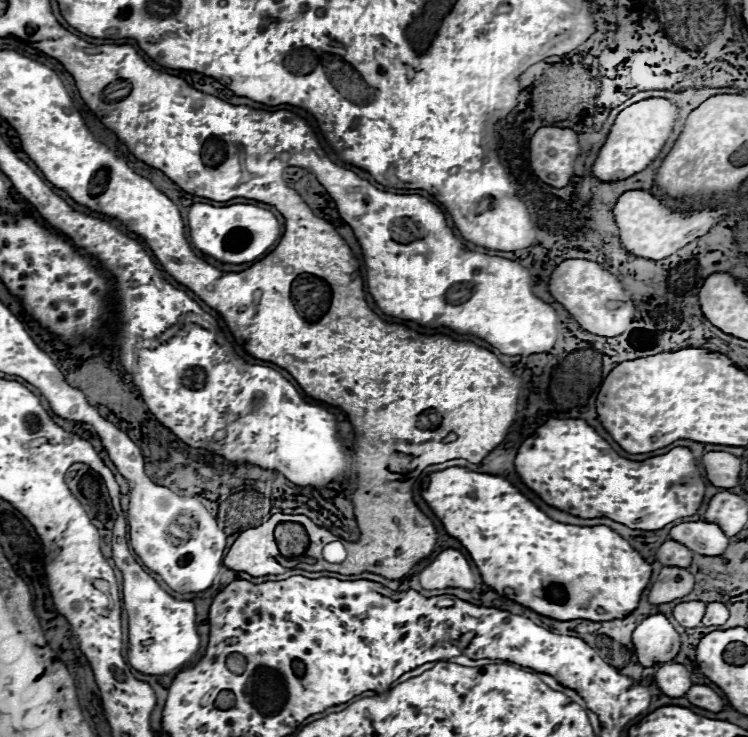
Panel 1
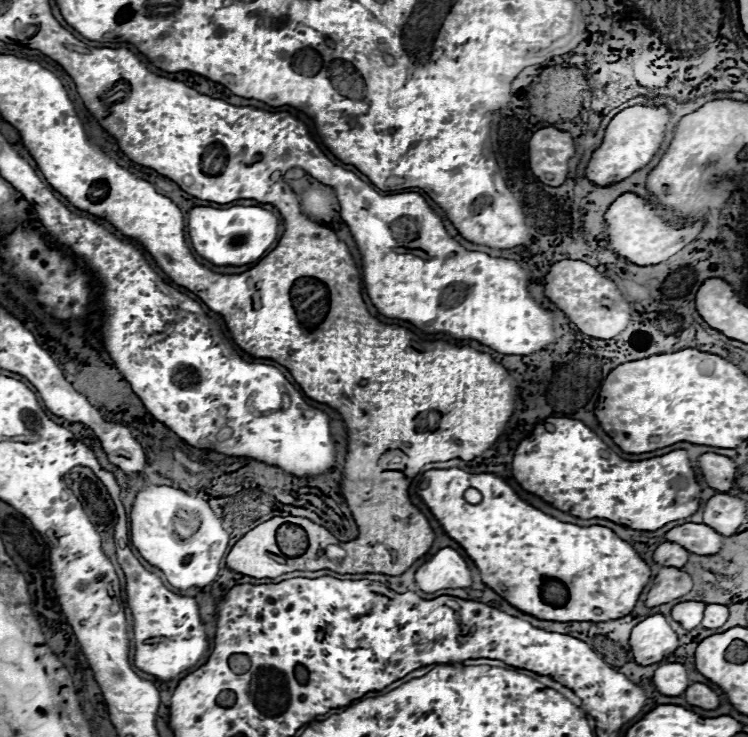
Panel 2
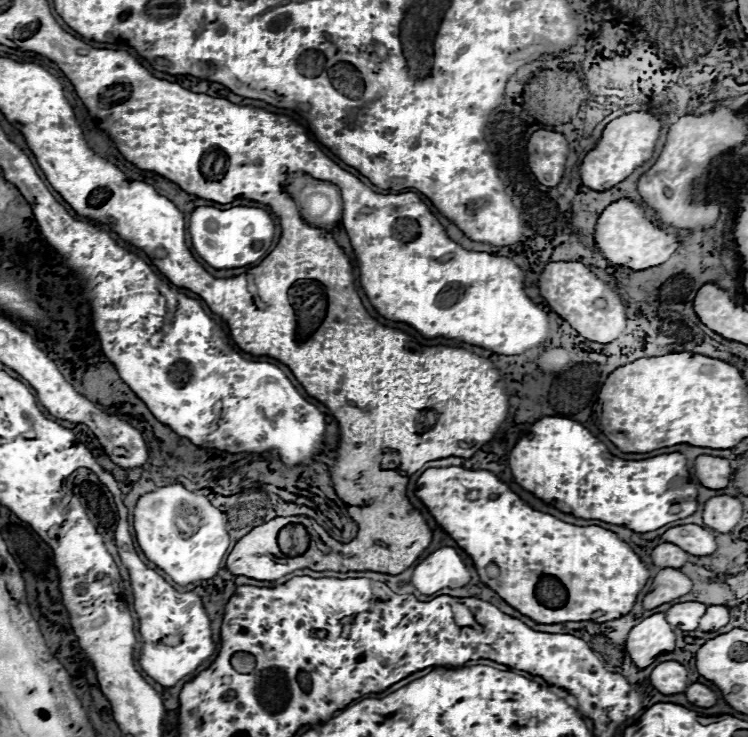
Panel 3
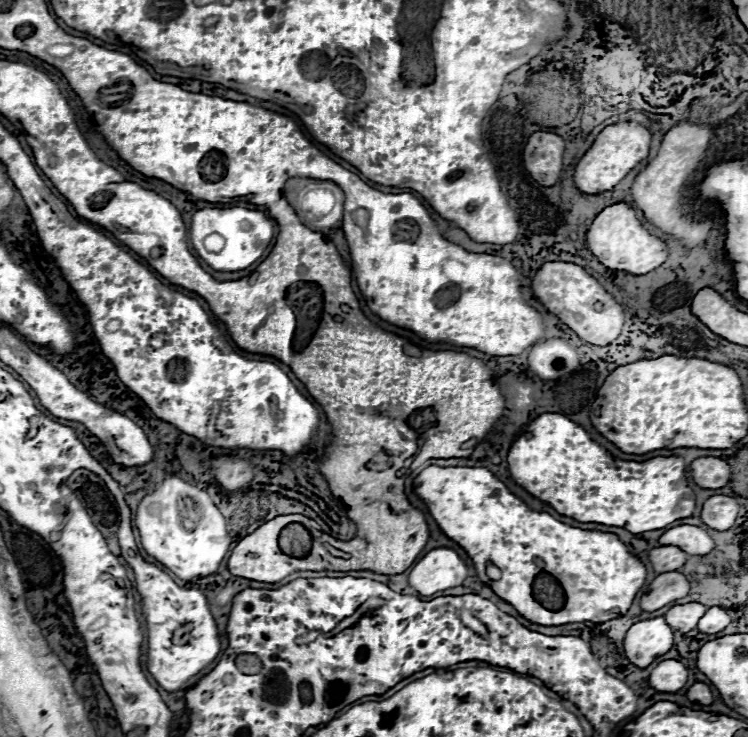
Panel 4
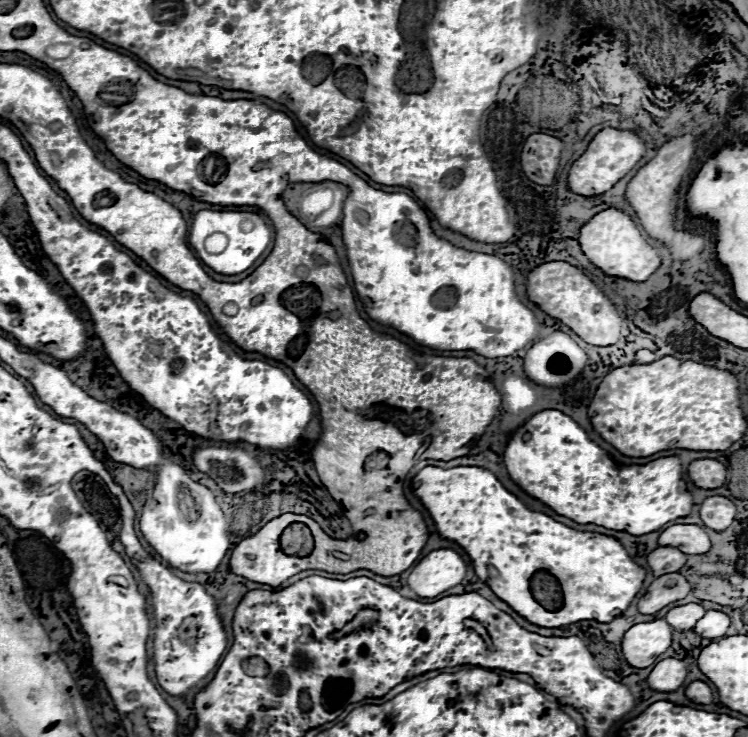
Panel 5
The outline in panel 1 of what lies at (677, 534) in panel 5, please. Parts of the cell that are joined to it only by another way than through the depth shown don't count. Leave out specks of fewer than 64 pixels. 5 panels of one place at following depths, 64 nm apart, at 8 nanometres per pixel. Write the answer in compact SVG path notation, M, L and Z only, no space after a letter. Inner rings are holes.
M684 522L670 530L670 540L692 548L702 556L720 556L728 546L728 536L710 522Z

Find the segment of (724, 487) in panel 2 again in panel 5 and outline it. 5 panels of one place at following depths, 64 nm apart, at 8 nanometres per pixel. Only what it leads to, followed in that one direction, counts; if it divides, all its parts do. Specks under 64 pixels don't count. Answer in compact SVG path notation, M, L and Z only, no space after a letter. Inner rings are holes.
M710 458L694 460L688 468L688 476L698 488L712 490L712 488L720 488L724 484L726 468L718 460L710 460Z

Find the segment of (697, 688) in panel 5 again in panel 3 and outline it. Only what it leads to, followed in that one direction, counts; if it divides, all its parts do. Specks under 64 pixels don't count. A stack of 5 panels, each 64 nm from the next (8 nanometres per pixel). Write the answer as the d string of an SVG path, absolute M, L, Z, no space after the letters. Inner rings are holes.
M692 684L690 688L686 688L686 698L688 702L702 706L702 708L710 708L716 704L716 694L704 684Z

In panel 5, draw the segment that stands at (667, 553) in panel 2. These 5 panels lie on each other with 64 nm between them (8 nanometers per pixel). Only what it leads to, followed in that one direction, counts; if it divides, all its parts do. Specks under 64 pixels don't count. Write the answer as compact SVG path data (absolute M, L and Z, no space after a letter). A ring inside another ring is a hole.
M660 546L648 554L648 566L654 572L654 576L662 576L668 572L678 572L686 564L686 554L678 548Z

